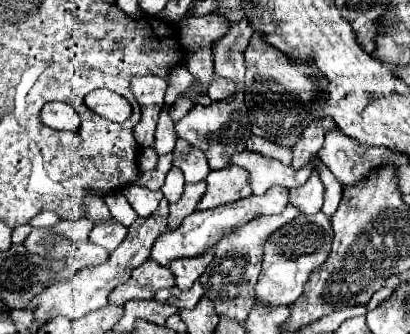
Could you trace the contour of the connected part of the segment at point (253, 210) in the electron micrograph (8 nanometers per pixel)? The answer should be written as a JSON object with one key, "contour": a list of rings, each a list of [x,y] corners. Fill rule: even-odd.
{"contour":[[[274,186],[270,188],[270,192],[266,192],[264,196],[248,196],[244,200],[238,200],[234,204],[226,204],[226,206],[218,206],[218,208],[212,208],[212,210],[202,210],[202,212],[192,212],[190,216],[186,216],[186,220],[180,224],[180,228],[176,230],[168,230],[164,232],[154,248],[152,248],[152,254],[150,258],[154,262],[158,262],[160,266],[168,266],[172,260],[178,260],[178,258],[190,258],[190,256],[200,256],[202,252],[206,252],[208,248],[216,246],[222,236],[226,236],[228,232],[232,232],[234,228],[250,222],[252,218],[256,216],[262,216],[262,214],[278,214],[282,212],[286,206],[290,204],[290,194],[286,188],[282,186]]]}

